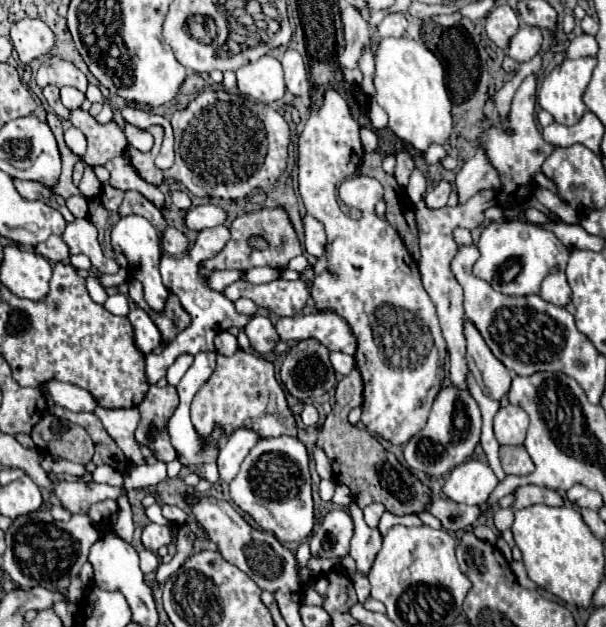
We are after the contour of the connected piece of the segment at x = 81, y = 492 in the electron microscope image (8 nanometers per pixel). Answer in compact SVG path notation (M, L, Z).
M53 480L51 484L53 484L53 494L57 496L57 500L71 514L87 514L91 504L105 498L113 498L113 489L117 489L117 487L97 482Z

